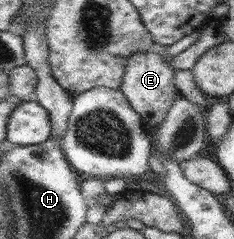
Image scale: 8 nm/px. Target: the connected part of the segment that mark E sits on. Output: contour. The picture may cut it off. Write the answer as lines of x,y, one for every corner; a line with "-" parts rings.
135,52
127,58
119,89
150,130
164,121
173,102
181,97
173,82
174,70
169,62
163,60
163,53

